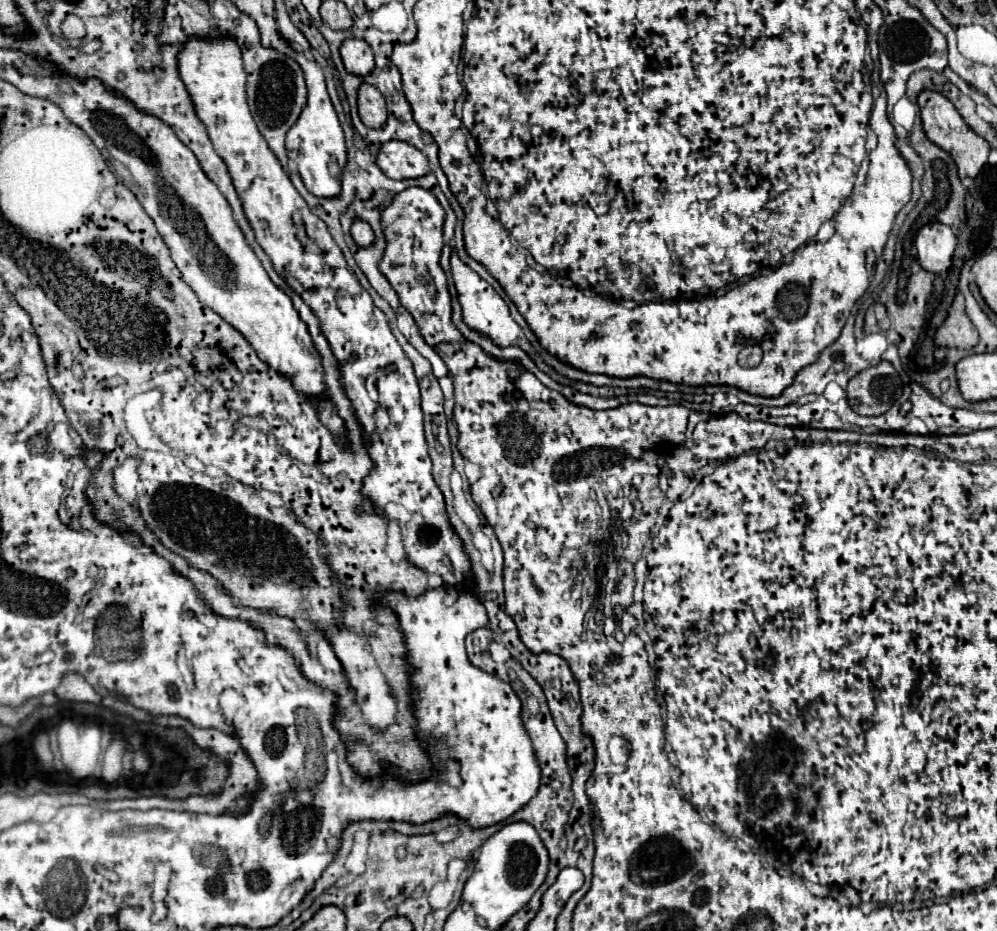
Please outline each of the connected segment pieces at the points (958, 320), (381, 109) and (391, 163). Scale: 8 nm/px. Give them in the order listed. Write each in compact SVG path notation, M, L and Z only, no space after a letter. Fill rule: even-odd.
M956 293L950 313L948 313L946 321L942 323L942 327L936 331L934 341L936 341L936 345L958 347L958 349L972 349L978 343L978 331L964 311L962 293Z
M362 83L360 89L358 89L358 113L360 113L360 119L366 127L372 127L372 129L382 129L386 125L386 103L384 103L384 97L382 93L368 85L368 83Z
M388 141L380 147L378 167L390 179L416 179L430 173L428 157L404 141Z

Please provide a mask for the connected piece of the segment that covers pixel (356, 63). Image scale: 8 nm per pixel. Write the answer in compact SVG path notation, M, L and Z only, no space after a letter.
M354 37L346 39L340 47L340 53L342 53L342 61L344 61L346 71L352 73L352 75L364 77L374 69L372 49L362 39L354 39Z

